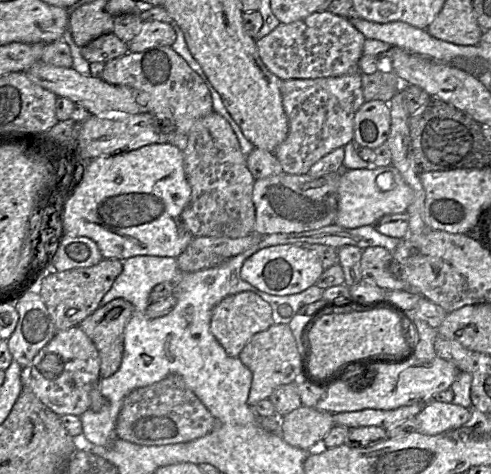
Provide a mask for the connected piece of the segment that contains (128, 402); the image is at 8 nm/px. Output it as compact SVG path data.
M169 375L159 382L131 391L124 398L116 421L117 437L142 446L186 443L202 438L216 428L217 419L179 375Z

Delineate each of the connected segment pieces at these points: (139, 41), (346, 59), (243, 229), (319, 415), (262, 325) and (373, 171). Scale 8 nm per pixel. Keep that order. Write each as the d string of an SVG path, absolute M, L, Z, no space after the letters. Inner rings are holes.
M143 21L139 33L129 42L129 52L142 52L151 48L171 46L176 40L176 32L170 23Z
M326 10L289 24L280 23L272 32L256 41L258 54L265 66L281 80L316 79L338 77L359 72L358 62L363 55L366 37L351 23L349 18Z
M215 111L200 118L188 133L182 150L191 198L181 217L193 237L241 238L254 233L255 179L227 120Z
M302 405L283 416L281 437L294 447L310 451L321 446L334 426L332 413Z
M244 291L227 296L213 309L211 332L230 357L239 357L255 334L267 330L273 324L271 305L257 294Z
M392 164L376 168L343 169L338 186L338 211L334 223L345 228L373 225L386 215L406 212L413 197L412 189Z

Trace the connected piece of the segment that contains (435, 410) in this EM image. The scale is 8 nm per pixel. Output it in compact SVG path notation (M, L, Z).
M431 401L415 416L416 432L434 436L461 427L470 417L470 409L453 403Z

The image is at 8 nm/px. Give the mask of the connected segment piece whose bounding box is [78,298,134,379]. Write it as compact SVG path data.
M117 298L98 307L78 325L98 350L101 379L112 376L121 365L124 329L133 310L129 301Z

